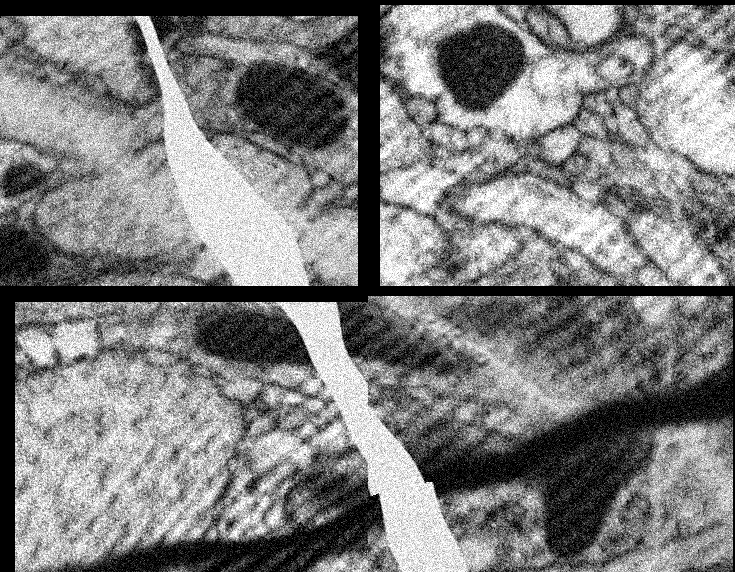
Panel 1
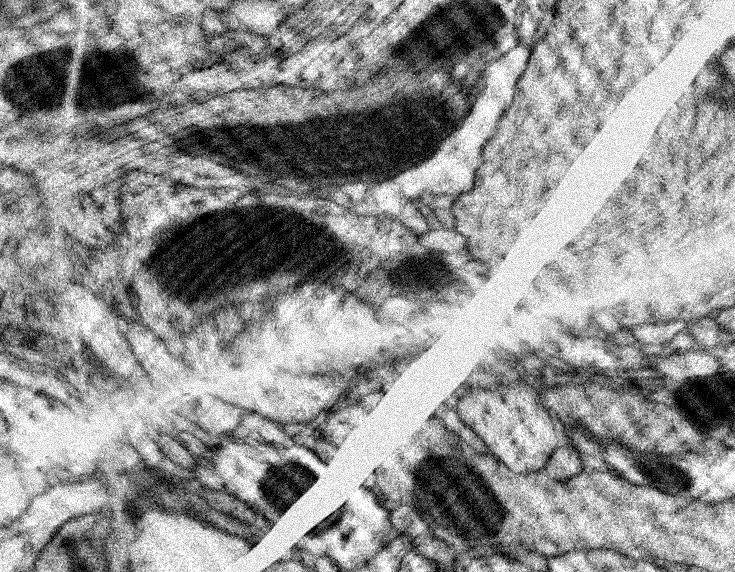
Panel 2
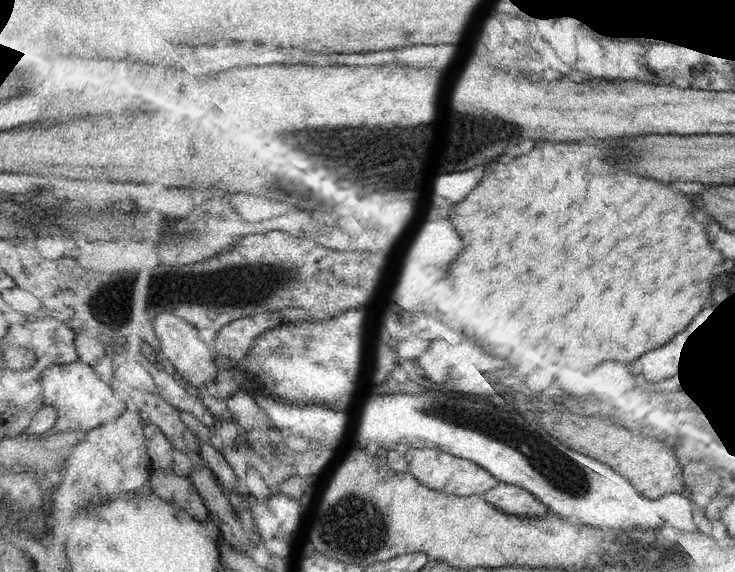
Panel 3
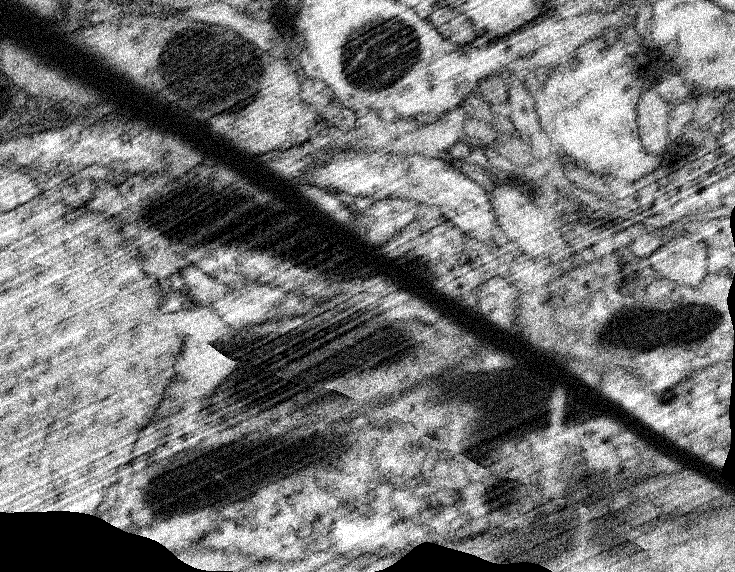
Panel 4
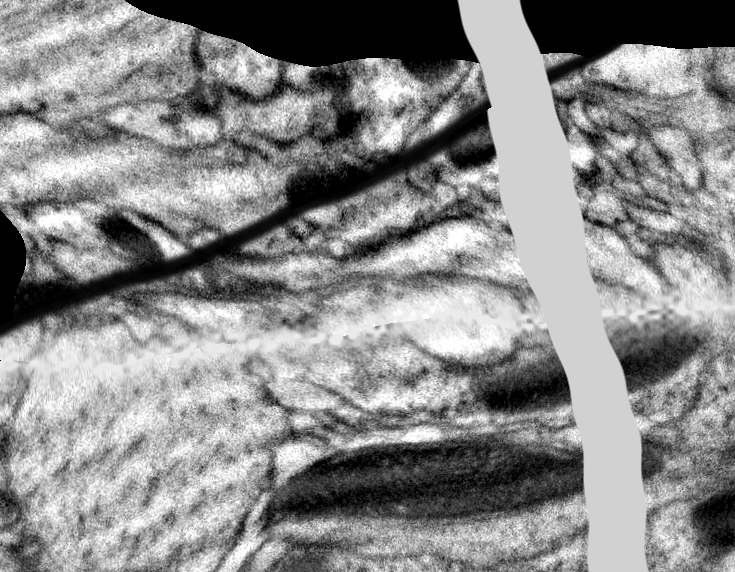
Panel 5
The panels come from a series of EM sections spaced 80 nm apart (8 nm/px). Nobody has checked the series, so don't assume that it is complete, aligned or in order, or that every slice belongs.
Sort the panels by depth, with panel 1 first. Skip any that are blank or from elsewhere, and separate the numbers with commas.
1, 4, 2, 5, 3

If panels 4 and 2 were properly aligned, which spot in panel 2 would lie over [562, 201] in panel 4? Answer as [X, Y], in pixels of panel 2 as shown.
[62, 350]

